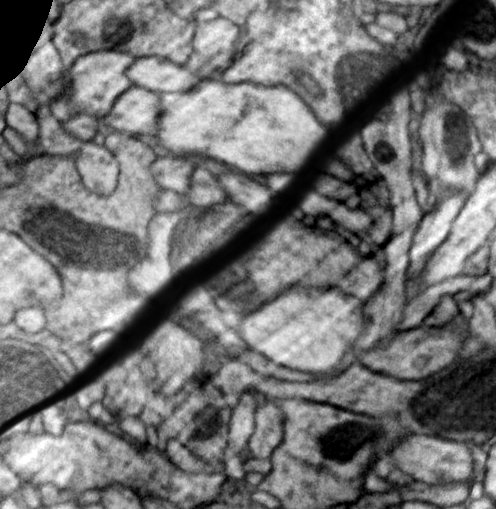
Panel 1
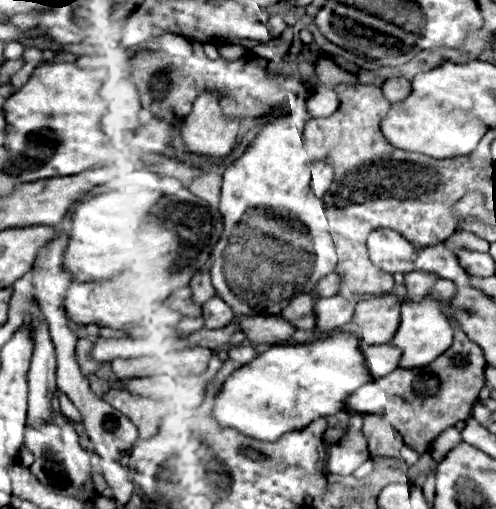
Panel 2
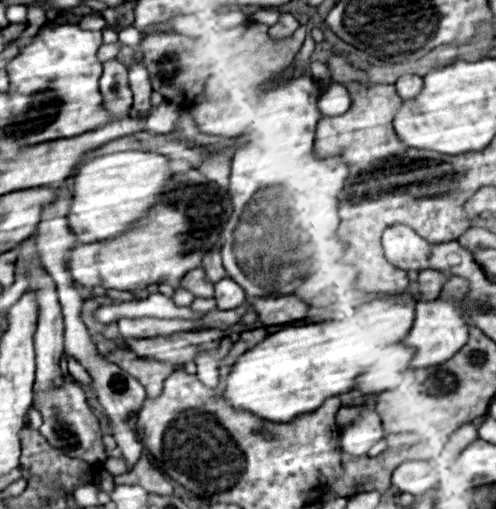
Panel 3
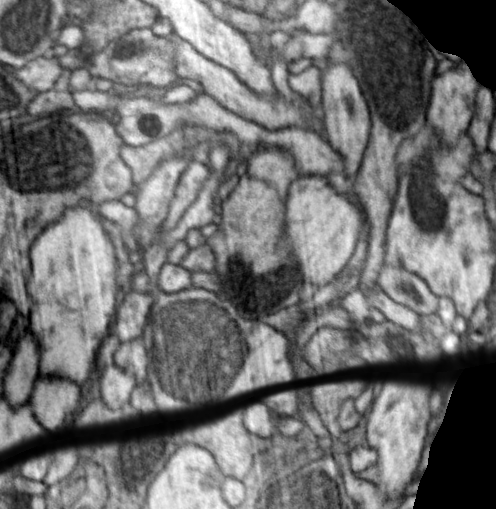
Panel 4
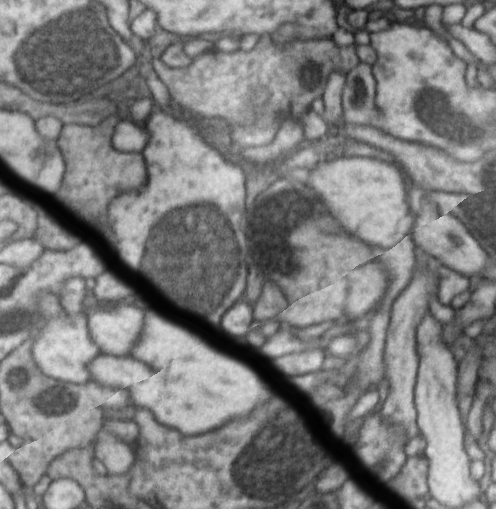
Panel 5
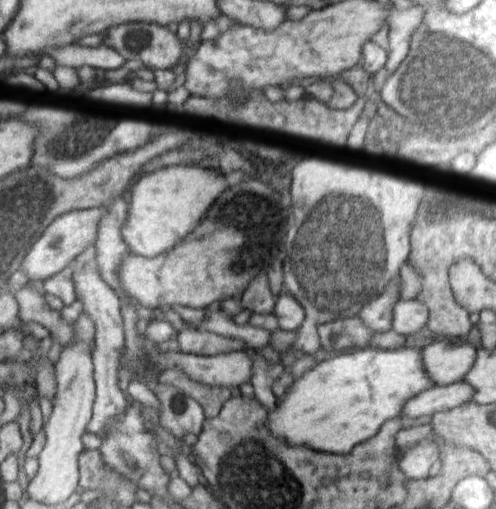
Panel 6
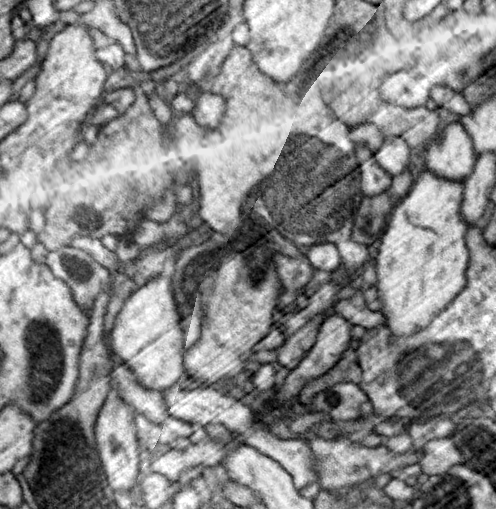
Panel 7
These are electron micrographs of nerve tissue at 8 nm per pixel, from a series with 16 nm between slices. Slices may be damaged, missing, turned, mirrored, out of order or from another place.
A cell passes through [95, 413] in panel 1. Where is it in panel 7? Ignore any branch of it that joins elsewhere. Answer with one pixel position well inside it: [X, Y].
[104, 114]

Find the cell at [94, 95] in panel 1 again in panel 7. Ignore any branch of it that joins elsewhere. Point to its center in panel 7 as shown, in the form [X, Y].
[495, 125]

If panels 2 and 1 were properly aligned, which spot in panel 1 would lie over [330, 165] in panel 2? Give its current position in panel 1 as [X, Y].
[128, 284]

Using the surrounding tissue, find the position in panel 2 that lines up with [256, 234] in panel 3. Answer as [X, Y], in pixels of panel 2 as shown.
[245, 254]

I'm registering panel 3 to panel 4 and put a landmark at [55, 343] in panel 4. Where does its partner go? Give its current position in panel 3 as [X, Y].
[347, 361]

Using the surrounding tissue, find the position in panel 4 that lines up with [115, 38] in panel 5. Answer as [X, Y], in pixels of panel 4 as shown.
[338, 482]

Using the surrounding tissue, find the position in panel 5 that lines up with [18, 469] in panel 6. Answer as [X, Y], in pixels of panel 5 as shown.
[491, 469]

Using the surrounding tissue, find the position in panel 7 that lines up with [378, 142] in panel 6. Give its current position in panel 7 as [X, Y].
[176, 92]

